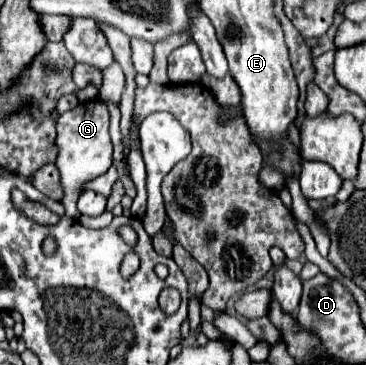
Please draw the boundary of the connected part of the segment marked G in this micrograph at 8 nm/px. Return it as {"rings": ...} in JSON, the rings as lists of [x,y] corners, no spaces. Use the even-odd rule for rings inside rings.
{"rings":[[[90,100],[90,102],[78,104],[76,110],[70,110],[70,112],[64,112],[62,116],[58,116],[56,128],[58,128],[58,148],[60,148],[56,168],[60,172],[62,186],[66,192],[62,204],[70,218],[80,218],[76,200],[82,192],[84,182],[102,176],[112,166],[113,144],[110,134],[108,134],[110,112],[102,100]]]}

